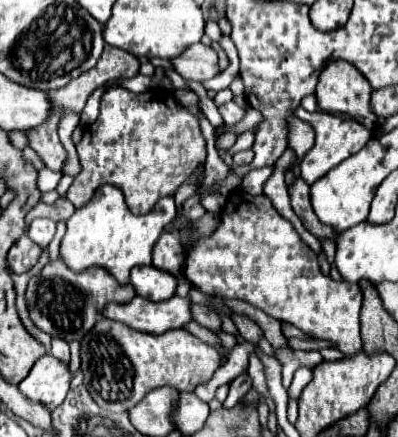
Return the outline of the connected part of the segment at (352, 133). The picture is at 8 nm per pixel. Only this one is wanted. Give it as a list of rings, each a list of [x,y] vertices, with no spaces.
[[[297,108],[295,110],[295,116],[301,118],[303,122],[311,124],[311,128],[315,132],[315,144],[313,144],[313,148],[299,162],[301,178],[307,184],[313,184],[321,176],[325,176],[331,168],[335,168],[339,162],[343,162],[345,158],[357,154],[367,144],[367,140],[371,138],[371,132],[365,130],[361,124],[357,124],[353,120],[343,120],[343,118],[333,116],[333,114],[327,114],[327,112],[313,112],[311,114],[311,112],[305,112],[303,108]]]

